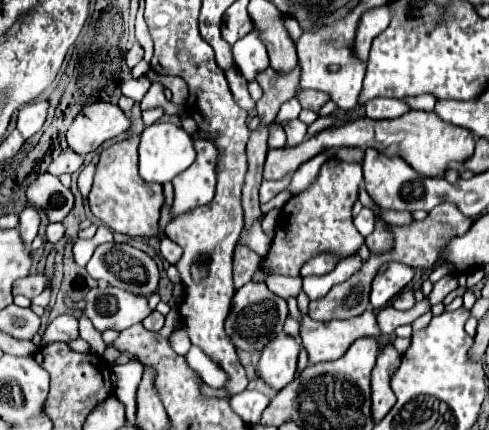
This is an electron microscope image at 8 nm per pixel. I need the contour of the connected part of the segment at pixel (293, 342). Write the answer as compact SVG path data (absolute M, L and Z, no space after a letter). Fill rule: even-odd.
M285 332L277 334L277 338L263 348L261 360L257 364L257 374L275 392L285 388L295 378L299 352L301 352L301 342L297 336L289 336Z

